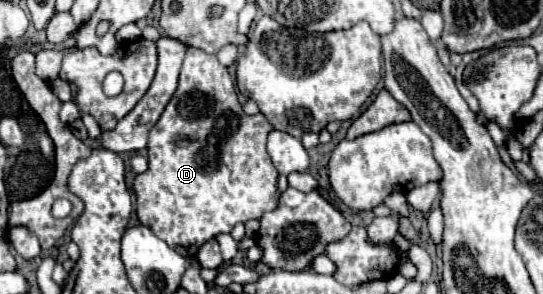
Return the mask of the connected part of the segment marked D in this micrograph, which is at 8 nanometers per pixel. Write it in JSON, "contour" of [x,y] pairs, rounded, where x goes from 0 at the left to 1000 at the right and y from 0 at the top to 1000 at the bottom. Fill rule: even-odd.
{"contour":[[[348,163],[333,231],[330,299],[274,456],[274,578],[256,592],[245,626],[256,755],[337,871],[359,871],[363,850],[400,796],[422,796],[433,762],[481,741],[484,721],[503,714],[514,680],[514,592],[488,510],[499,435],[484,388],[455,395],[448,381],[422,238],[400,190]]]}

